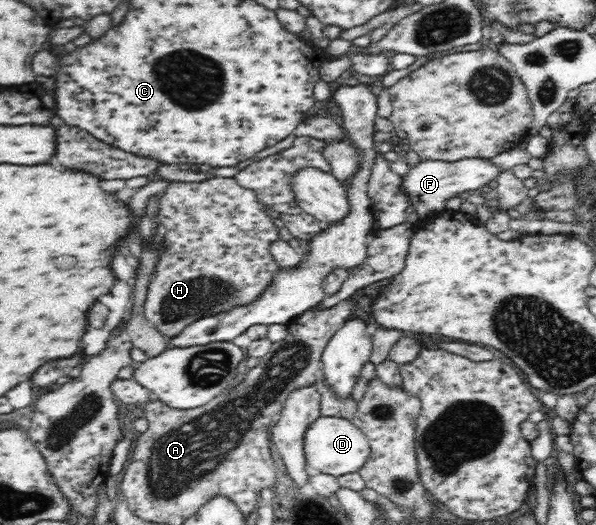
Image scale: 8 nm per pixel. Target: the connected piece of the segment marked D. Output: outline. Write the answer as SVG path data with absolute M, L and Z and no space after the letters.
M321 415L308 424L303 439L306 462L322 473L336 477L344 473L354 473L364 465L370 453L368 437L351 419Z

